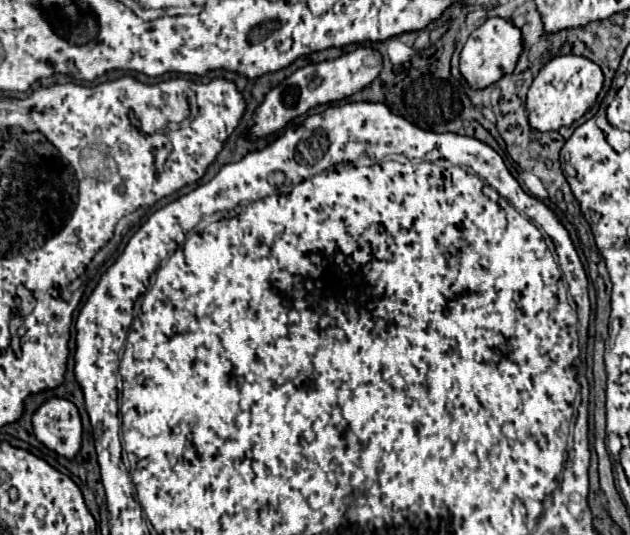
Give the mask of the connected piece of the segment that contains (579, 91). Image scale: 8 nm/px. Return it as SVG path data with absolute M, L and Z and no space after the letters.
M560 55L548 61L540 73L534 77L534 83L528 89L526 111L528 123L538 131L556 131L578 121L598 99L598 93L604 83L602 69L586 57L578 55Z

